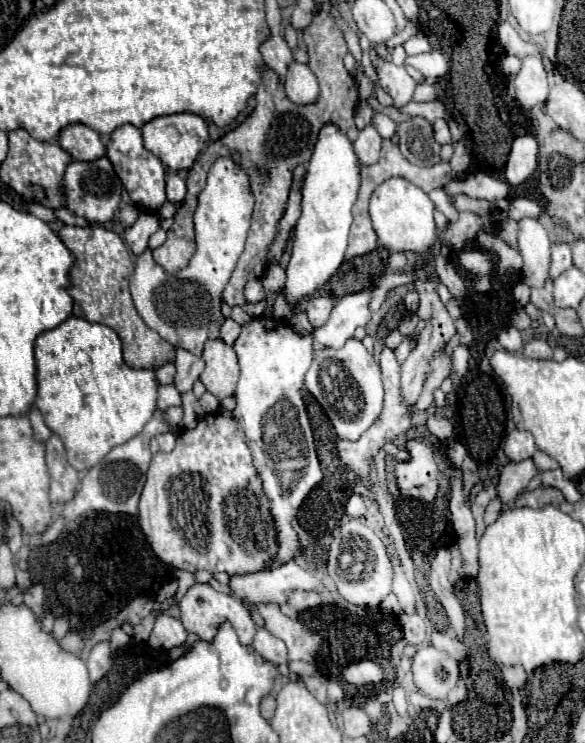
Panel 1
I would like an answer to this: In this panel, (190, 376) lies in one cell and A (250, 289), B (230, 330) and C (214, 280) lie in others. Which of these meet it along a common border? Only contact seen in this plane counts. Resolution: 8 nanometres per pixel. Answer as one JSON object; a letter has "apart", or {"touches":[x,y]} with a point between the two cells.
{"A":"apart","B":"apart","C":{"touches":[189,351]}}

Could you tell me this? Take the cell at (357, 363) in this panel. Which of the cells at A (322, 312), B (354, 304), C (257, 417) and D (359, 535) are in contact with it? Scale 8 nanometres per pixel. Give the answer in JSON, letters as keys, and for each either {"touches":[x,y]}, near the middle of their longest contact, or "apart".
{"A":"apart","B":{"touches":[335,348]},"C":{"touches":[308,368]},"D":"apart"}

